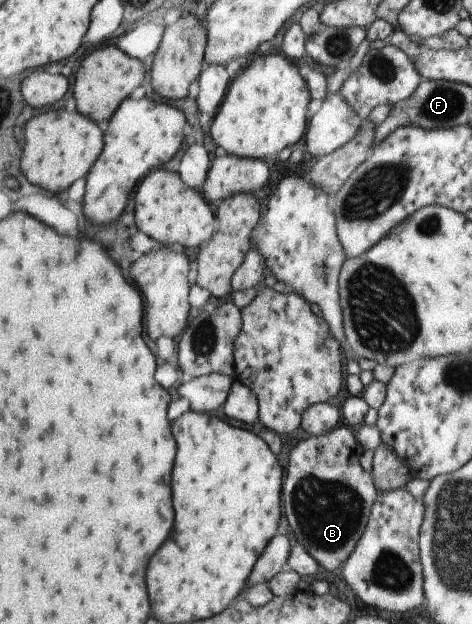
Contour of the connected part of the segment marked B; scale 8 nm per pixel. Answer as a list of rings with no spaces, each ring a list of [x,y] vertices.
[[[339,425],[332,431],[325,432],[322,435],[311,435],[307,439],[299,441],[290,451],[289,466],[287,466],[287,490],[283,490],[283,508],[285,508],[285,516],[287,516],[287,522],[289,522],[290,530],[295,535],[295,538],[313,555],[315,560],[329,572],[337,570],[346,564],[347,559],[354,553],[358,542],[361,540],[367,525],[370,524],[370,518],[372,515],[372,508],[375,502],[378,501],[377,488],[373,484],[373,476],[371,471],[366,472],[361,466],[361,460],[359,456],[363,454],[365,450],[362,443],[358,441],[357,429],[352,428],[350,425]]]

